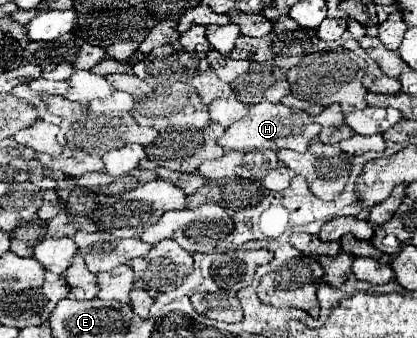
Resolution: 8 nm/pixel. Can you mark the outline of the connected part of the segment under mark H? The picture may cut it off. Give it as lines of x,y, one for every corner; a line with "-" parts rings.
259,102
249,106
249,112
233,122
225,134
219,138
219,146
223,150
295,150
295,152
307,152
309,142
321,132
321,126
313,122
313,118
297,108
287,108
283,104
271,104
271,102

